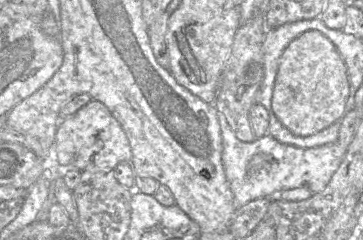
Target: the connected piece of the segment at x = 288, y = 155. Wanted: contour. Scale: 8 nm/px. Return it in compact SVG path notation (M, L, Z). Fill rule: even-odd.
M217 113L217 119L223 144L222 163L236 209L252 200L270 197L277 191L299 187L307 187L314 194L323 191L347 152L337 142L313 148L294 147L287 141L278 140L273 132L253 142L243 142L235 136L222 113Z

